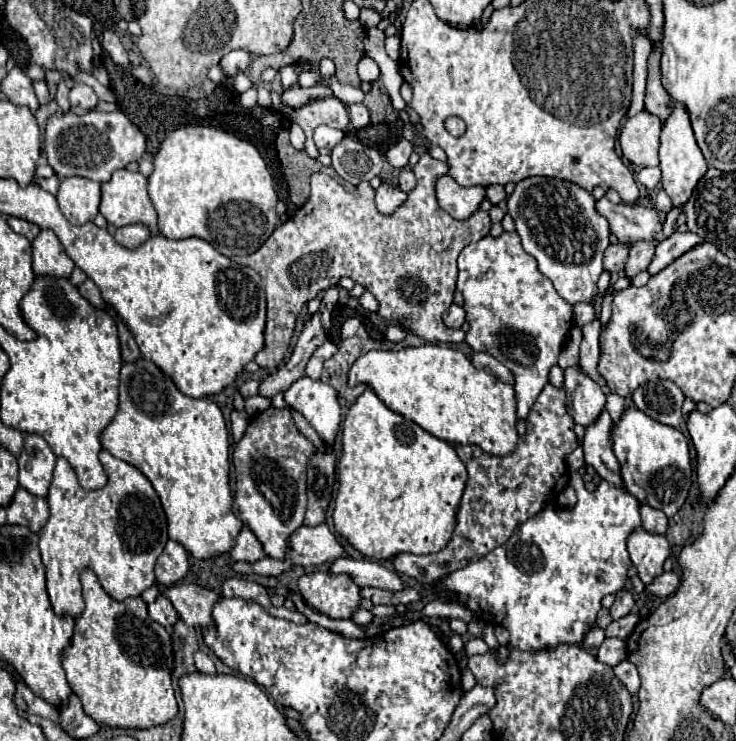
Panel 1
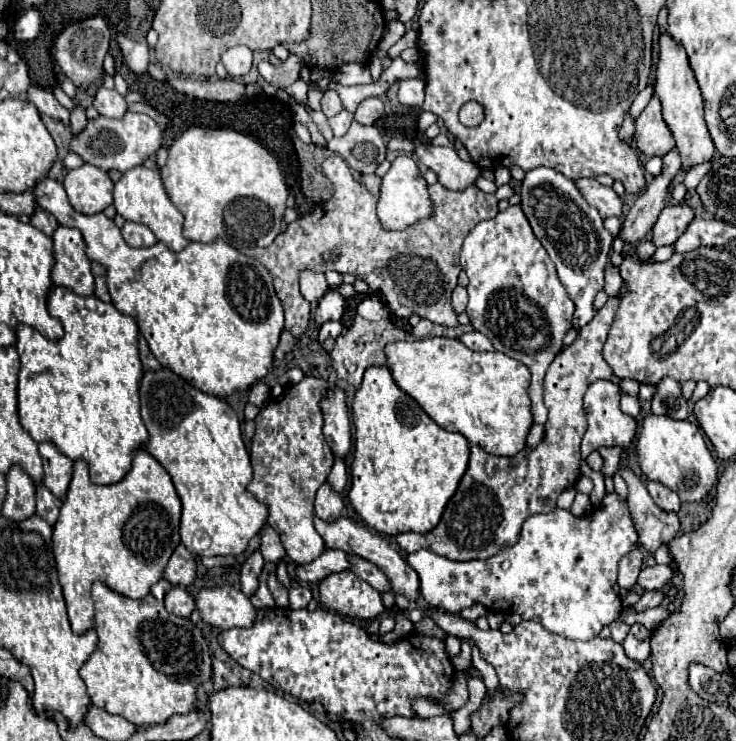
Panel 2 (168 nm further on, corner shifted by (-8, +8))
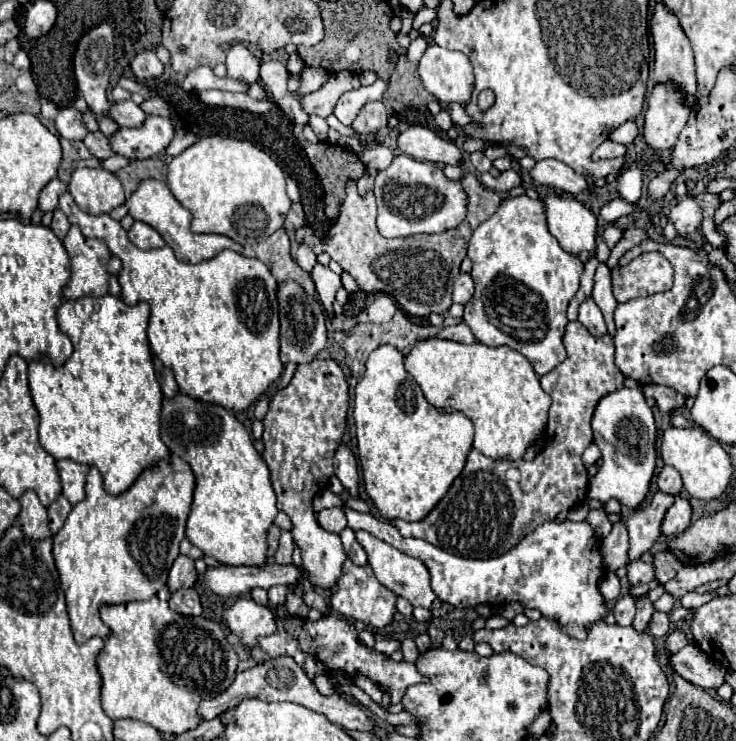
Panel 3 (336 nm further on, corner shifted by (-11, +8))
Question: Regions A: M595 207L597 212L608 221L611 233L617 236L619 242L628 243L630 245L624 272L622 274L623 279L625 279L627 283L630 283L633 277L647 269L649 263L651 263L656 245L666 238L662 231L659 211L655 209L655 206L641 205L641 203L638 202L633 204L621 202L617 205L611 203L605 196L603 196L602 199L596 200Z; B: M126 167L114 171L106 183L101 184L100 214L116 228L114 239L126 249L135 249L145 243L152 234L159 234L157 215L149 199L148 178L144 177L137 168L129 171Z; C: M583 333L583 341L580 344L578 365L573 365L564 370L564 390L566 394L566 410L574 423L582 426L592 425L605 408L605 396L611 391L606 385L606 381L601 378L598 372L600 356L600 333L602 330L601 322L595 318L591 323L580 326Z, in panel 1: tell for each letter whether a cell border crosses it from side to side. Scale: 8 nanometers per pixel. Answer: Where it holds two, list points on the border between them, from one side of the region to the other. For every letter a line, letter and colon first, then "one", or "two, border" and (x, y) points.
A: two, border (657, 242), (655, 240), (639, 240), (630, 246)
B: two, border (116, 228), (125, 224), (140, 222), (148, 228), (151, 234)
C: two, border (578, 363), (592, 378), (606, 394)

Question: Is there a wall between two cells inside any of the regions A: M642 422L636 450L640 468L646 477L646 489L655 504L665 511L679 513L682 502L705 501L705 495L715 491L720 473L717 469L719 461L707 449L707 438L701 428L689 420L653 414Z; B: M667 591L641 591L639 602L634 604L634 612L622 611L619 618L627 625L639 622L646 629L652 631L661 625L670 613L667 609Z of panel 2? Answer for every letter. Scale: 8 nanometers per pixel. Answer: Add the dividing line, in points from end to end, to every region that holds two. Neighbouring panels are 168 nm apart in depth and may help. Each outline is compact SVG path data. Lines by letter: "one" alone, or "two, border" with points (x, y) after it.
A: two, border (646, 480), (658, 480), (670, 488), (682, 501)
B: two, border (666, 602), (646, 608), (643, 611), (634, 612)

